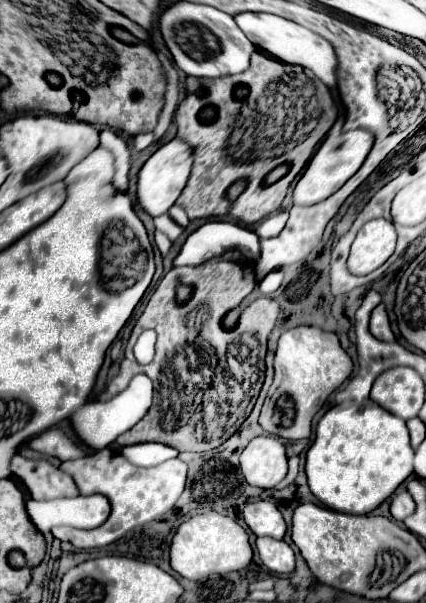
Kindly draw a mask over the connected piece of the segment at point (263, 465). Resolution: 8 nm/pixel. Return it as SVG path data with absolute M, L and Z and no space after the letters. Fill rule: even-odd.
M254 437L242 451L240 465L250 485L260 489L272 489L286 477L286 449L274 437Z

